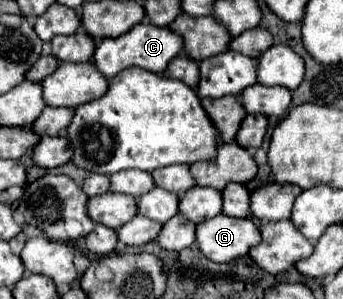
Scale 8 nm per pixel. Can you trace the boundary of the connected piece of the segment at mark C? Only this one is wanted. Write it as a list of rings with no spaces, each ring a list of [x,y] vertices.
[[[138,23],[134,25],[126,35],[114,37],[114,39],[102,39],[94,49],[94,65],[96,69],[106,77],[112,79],[116,73],[120,73],[126,67],[142,67],[152,73],[162,73],[166,65],[182,53],[182,37],[172,33],[168,27],[156,27],[150,23]]]

